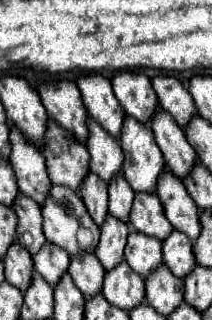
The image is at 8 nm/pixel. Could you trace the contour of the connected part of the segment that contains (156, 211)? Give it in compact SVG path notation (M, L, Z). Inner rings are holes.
M136 193L134 197L134 205L130 211L130 225L132 229L156 237L160 241L164 241L174 231L162 211L158 195L144 195L144 193Z

